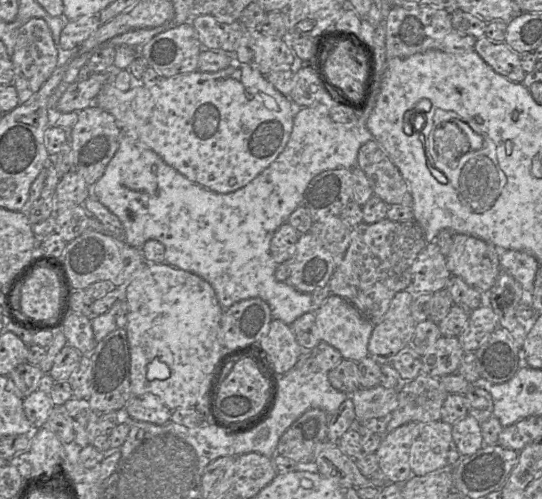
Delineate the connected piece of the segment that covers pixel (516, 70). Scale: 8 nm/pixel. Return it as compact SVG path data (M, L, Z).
M485 37L477 38L474 51L498 74L516 83L526 76L520 54L505 42L494 42Z

